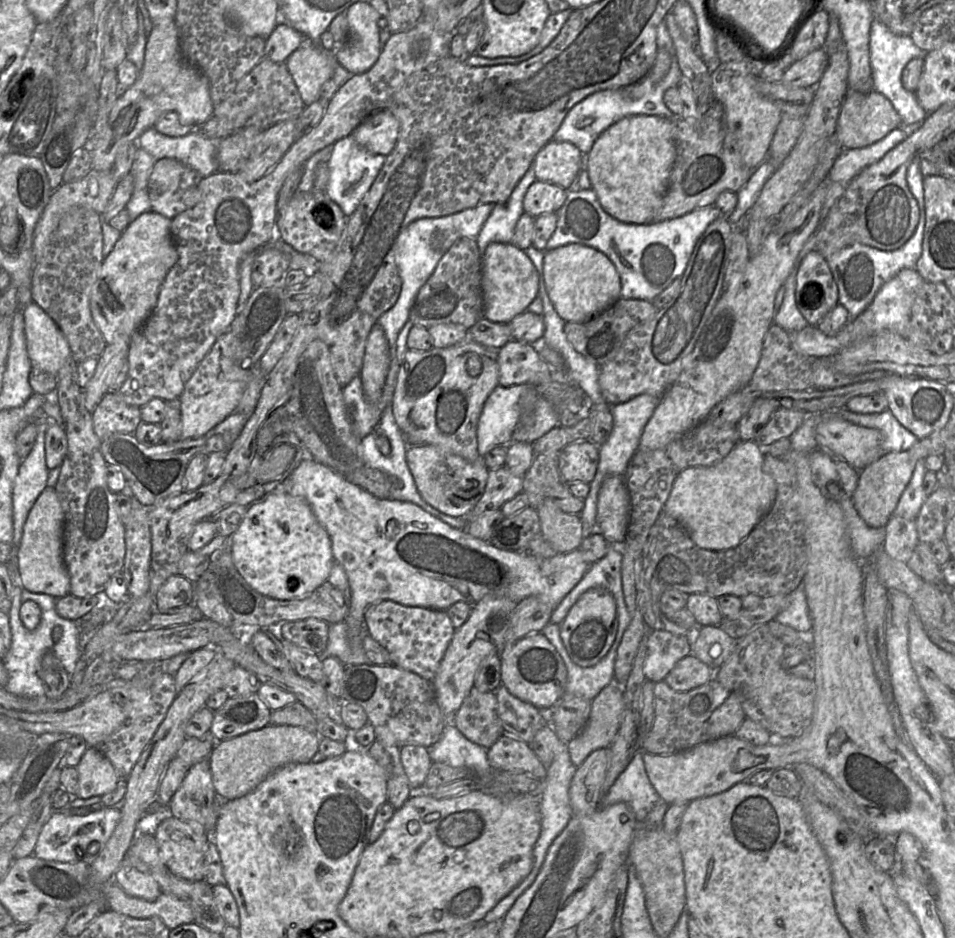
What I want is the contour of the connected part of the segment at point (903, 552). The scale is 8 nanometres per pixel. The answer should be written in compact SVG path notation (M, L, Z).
M891 517L885 525L884 551L894 560L907 563L918 541L916 519Z

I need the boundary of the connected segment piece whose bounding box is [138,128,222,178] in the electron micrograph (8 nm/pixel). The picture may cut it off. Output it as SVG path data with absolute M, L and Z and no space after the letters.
M150 128L138 138L138 146L156 161L175 159L206 178L219 171L217 151L221 140L208 138L199 129L182 137L171 137Z

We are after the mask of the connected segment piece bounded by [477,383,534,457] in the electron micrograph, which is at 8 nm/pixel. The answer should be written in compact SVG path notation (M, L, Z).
M500 384L486 399L477 424L477 449L481 457L496 446L507 446L512 441L516 426L521 423L519 400L532 384L509 387Z

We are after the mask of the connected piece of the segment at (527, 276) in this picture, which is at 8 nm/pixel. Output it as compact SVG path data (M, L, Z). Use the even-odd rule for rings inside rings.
M490 243L482 255L481 288L483 317L494 323L509 323L515 316L527 311L529 304L538 296L539 275L524 250L512 243Z

